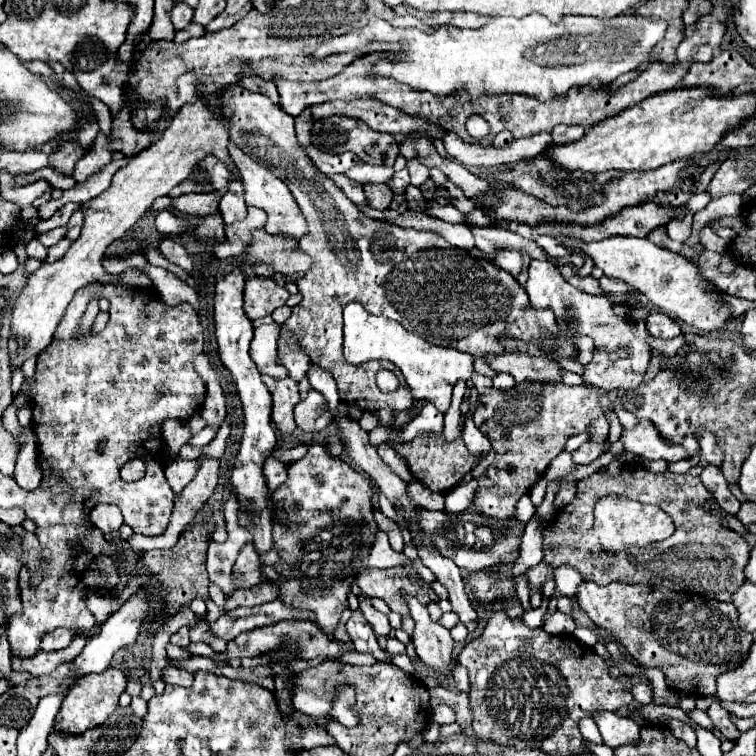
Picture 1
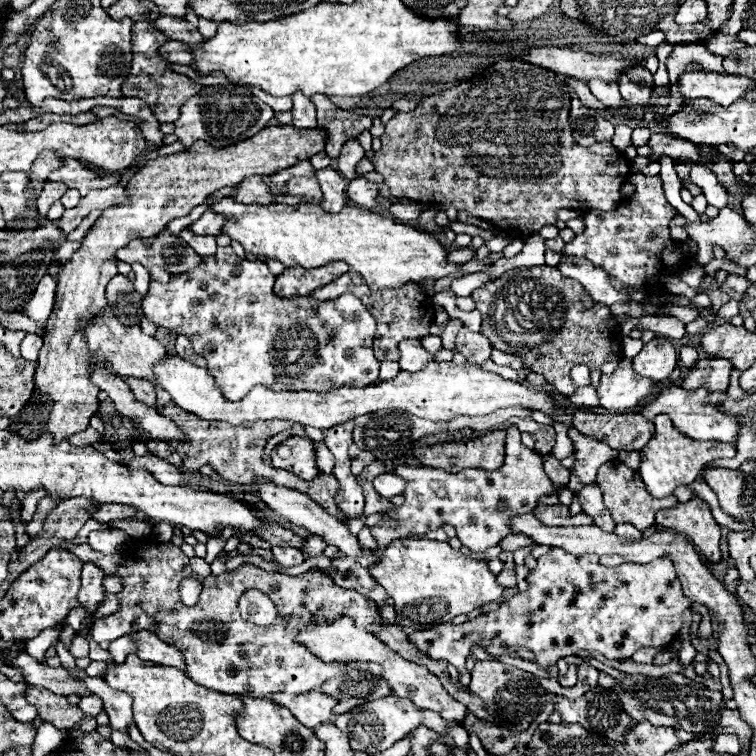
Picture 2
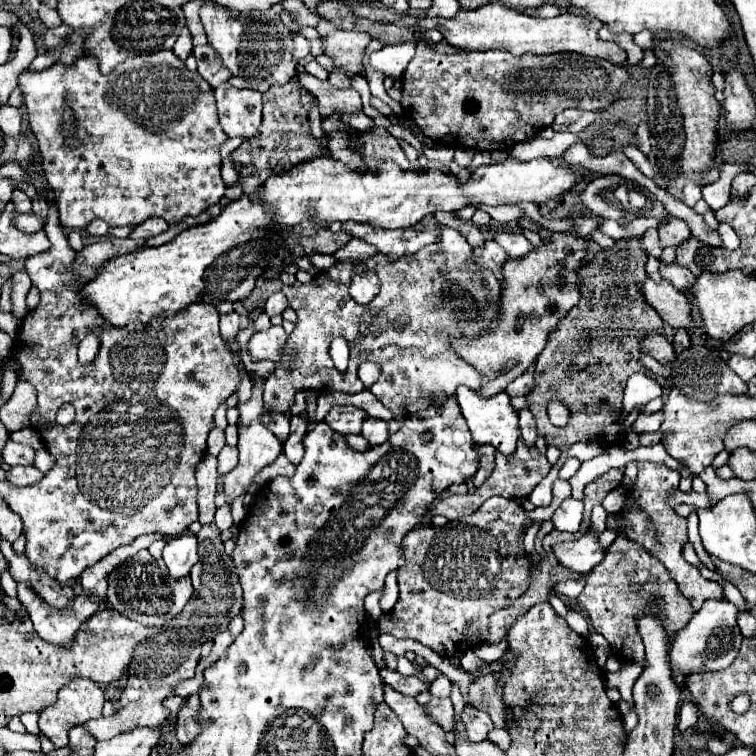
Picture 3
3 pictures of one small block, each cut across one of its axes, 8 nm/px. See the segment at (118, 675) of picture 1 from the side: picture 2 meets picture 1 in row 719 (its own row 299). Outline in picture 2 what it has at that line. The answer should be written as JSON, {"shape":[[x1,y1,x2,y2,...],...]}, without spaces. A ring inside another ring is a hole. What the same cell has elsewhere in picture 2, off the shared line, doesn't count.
{"shape":[[266,126,260,134,234,146,214,148,208,142,196,142,184,152,158,156,136,170,132,180,126,184,128,204,102,210,102,216,84,236,82,246,60,268,56,306,42,336,44,346,40,348,38,368,34,374,36,394,24,408,24,414,12,418,10,430,24,438,38,438,40,434,52,432,54,442,62,442,88,428,90,418,98,410,100,388,90,380,92,366,96,366,98,360,88,350,84,330,92,318,108,306,106,284,118,274,116,252,120,248,132,240,152,240,168,226,168,222,188,216,192,208,224,186,236,186,250,176,274,174,298,164,300,160,312,158,326,148,326,142,328,134,322,128,300,130,294,126]]}

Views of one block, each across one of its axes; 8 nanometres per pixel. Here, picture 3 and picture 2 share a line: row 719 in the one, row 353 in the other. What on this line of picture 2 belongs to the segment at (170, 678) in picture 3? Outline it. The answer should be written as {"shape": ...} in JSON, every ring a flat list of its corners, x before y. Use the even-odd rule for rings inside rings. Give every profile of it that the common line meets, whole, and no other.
{"shape":[[122,274,112,278,112,282,108,282,108,286,106,286,106,298,110,302,108,310,104,310,104,314,100,314,100,318,96,318,96,322,92,322,92,326,88,326,88,330,84,334,88,348,92,352,96,352,98,358,108,358,108,362,112,364,112,368,118,376,136,376,136,378,144,378,144,380,152,382,156,386,156,408,162,410,164,406,172,404,172,398,158,384,158,380,154,376,154,366,158,362,162,362,168,354,166,354,166,348,156,338,146,336,140,330,142,302,140,302,140,296,132,288,132,280,128,280]]}

